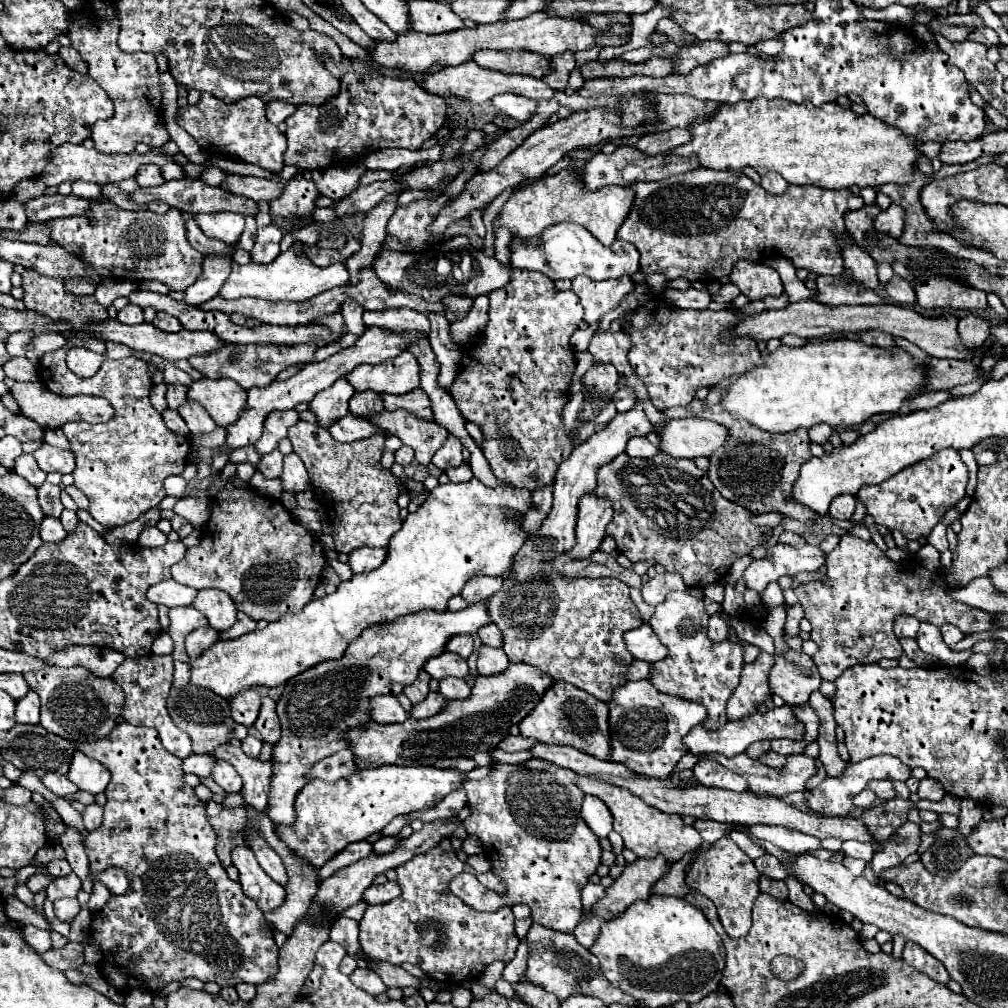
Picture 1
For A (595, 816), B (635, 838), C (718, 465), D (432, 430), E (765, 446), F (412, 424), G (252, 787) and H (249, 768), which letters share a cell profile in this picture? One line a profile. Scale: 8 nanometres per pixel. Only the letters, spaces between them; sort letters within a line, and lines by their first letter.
A
B
C E
D F
G H

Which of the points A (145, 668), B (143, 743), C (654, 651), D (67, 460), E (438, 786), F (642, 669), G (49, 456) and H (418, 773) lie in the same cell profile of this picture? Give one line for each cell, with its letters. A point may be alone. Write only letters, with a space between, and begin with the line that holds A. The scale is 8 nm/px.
A
B
C
D G
E H
F

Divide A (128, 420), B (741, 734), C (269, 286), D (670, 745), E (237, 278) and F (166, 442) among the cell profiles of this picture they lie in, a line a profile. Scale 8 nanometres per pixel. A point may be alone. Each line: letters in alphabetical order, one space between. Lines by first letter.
A F
B
C E
D

